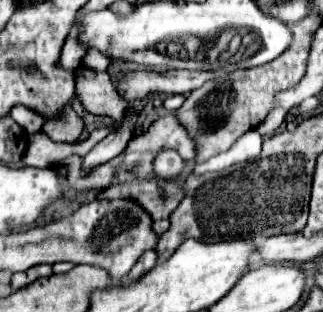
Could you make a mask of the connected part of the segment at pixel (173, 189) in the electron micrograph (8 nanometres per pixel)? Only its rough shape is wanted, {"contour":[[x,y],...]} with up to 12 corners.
{"contour":[[158,177],[108,187],[96,199],[130,199],[154,221],[168,219],[184,195],[168,185],[160,203]]}

